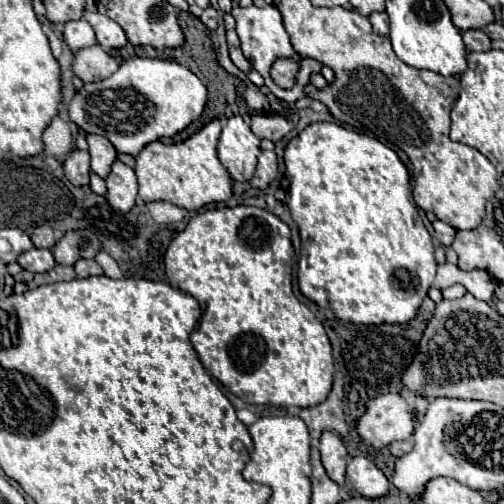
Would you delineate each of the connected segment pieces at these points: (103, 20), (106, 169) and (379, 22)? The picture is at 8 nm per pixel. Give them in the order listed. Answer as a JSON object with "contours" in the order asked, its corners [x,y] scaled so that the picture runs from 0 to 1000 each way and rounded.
{"contours":[[[[171,22],[171,26],[167,26],[167,38],[171,38],[171,42],[183,50],[183,58],[190,62],[194,85],[198,85],[202,93],[210,93],[210,97],[238,97],[238,93],[246,93],[246,89],[254,85],[246,58],[242,58],[226,38],[218,38],[214,30]]],[[[175,268],[179,312],[183,312],[183,339],[202,355],[214,351],[222,323],[230,319],[230,296],[206,268]]],[[[738,26],[734,30],[734,46],[742,54],[742,65],[750,69],[770,69],[770,30],[766,26]]]]}

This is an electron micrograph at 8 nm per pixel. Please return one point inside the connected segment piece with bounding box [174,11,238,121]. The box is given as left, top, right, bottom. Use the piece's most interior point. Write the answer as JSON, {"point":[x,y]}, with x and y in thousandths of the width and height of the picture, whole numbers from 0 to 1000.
{"point":[391,103]}

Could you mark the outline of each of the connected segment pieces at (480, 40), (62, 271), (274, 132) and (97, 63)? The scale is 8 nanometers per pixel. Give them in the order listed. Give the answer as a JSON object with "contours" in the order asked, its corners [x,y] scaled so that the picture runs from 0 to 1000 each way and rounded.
{"contours":[[[[933,58],[933,62],[917,65],[917,73],[921,73],[929,101],[972,101],[976,97],[972,73],[952,58]]],[[[111,526],[103,538],[91,542],[99,550],[99,558],[139,558],[151,550],[143,530],[127,530],[127,526]]],[[[504,228],[496,244],[500,260],[508,260],[508,272],[536,276],[544,284],[579,260],[575,244],[560,228]]],[[[198,89],[159,97],[147,113],[147,145],[167,161],[202,161],[234,137],[234,121],[202,101]]]]}

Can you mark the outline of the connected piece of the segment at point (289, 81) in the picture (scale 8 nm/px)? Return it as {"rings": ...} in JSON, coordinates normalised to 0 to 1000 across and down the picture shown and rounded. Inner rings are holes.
{"rings":[[[552,115],[540,135],[538,153],[560,177],[575,177],[587,163],[593,125],[583,117]]]}

